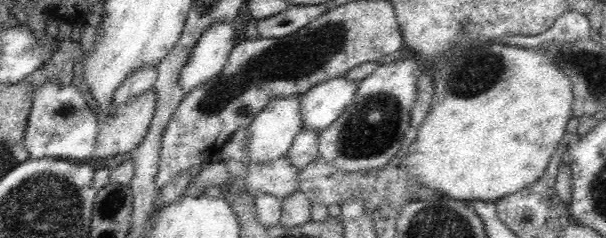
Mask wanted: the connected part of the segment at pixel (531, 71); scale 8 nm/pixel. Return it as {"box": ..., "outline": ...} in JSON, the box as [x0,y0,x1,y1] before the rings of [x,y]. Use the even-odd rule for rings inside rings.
{"box":[403,42,573,200],"outline":[[[487,42],[481,44],[479,50],[477,48],[463,48],[455,54],[444,53],[441,62],[435,66],[433,72],[433,82],[435,82],[435,94],[433,94],[433,102],[429,106],[429,112],[425,116],[425,120],[418,127],[415,140],[410,147],[403,152],[405,159],[405,167],[409,171],[409,177],[413,182],[421,182],[427,188],[439,190],[443,194],[447,194],[453,200],[493,200],[508,194],[520,191],[521,188],[531,186],[545,172],[553,152],[555,152],[559,141],[566,132],[567,120],[572,114],[571,106],[573,102],[573,87],[571,87],[571,79],[569,76],[559,69],[543,51],[531,50],[525,48],[513,48],[513,46],[505,46],[501,42]]]}

